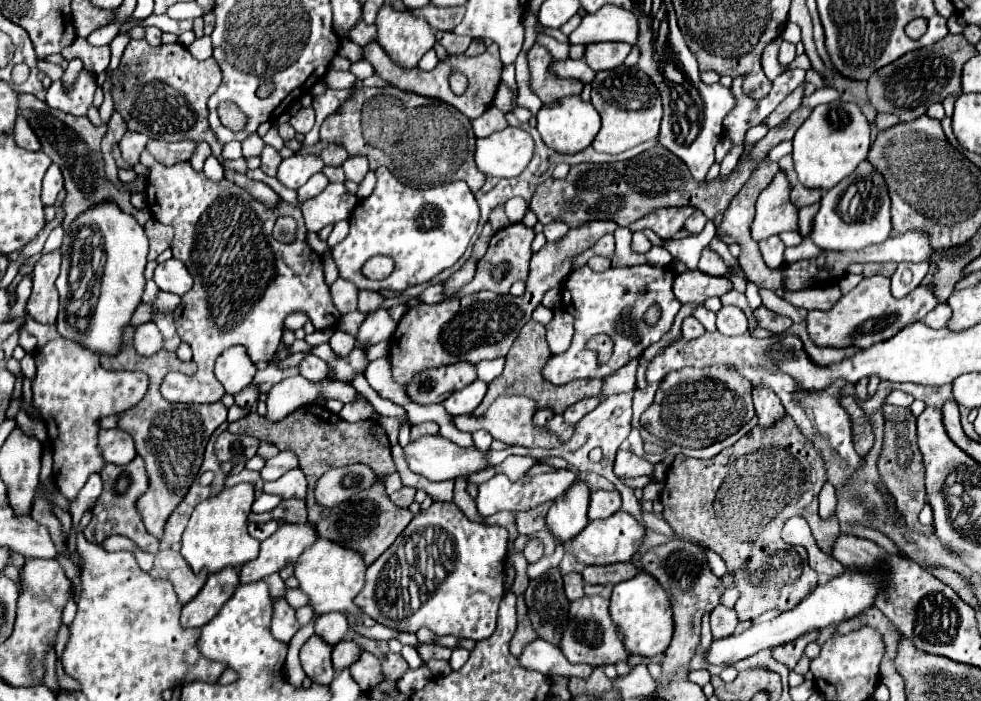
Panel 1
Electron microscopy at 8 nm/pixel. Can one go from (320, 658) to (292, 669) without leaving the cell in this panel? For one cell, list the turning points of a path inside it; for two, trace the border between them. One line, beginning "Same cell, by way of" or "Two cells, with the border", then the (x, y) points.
Two cells, with the border (306, 677), (306, 674), (304, 673), (304, 670), (301, 666), (299, 652), (302, 648), (302, 645), (313, 634)

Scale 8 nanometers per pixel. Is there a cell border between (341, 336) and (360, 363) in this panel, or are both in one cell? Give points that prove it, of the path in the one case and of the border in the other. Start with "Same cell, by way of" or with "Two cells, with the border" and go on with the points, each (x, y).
Two cells, with the border (329, 343), (330, 347), (332, 347), (333, 349), (333, 352), (339, 356), (349, 355), (350, 351), (352, 351), (353, 348), (355, 348)

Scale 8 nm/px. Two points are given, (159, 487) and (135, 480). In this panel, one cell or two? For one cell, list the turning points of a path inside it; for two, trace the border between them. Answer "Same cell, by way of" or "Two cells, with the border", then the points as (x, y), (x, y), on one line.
Two cells, with the border (137, 454), (144, 460), (149, 479), (148, 490), (137, 502), (138, 513), (146, 529), (154, 537), (159, 538)

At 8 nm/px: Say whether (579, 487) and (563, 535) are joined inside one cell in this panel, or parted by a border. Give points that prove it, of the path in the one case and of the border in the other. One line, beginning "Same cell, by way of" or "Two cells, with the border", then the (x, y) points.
Same cell, by way of (570, 511)

